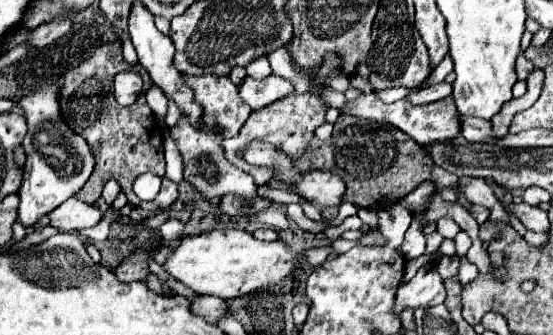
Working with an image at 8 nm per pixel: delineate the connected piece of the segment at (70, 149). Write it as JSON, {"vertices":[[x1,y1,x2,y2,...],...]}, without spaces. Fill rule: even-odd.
{"vertices":[[51,83,41,91,35,91,21,99,21,107,25,111,25,119,29,125,29,131,23,139,27,163,23,167,23,183,19,189,21,197,19,219,25,227,35,225,43,215,59,207,69,197,77,195,85,185,85,181,91,177,91,171,95,167,95,157,85,137,73,133,65,125,61,117,59,97,61,97,61,85]]}

